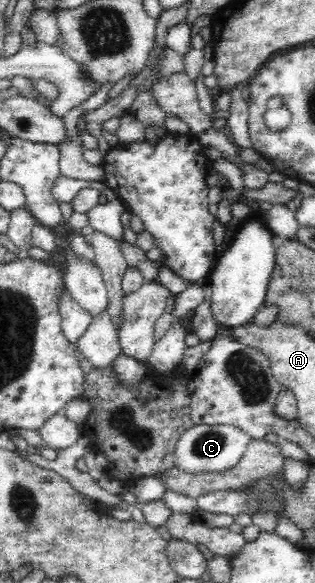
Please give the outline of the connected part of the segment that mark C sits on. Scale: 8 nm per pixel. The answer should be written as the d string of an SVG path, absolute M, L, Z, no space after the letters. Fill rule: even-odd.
M194 425L187 428L175 447L175 467L184 474L224 474L246 453L253 439L240 428L232 425Z

